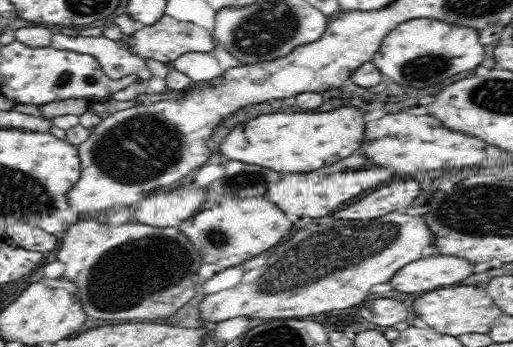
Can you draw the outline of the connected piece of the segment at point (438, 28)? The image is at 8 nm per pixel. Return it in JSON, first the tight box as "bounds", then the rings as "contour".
{"bounds":[374,18,484,89],"contour":[[[428,18],[413,19],[398,25],[382,40],[382,47],[374,55],[374,65],[382,75],[396,83],[420,89],[430,87],[456,73],[474,67],[480,69],[480,63],[484,61],[484,46],[478,37],[478,30],[472,28]]]}

